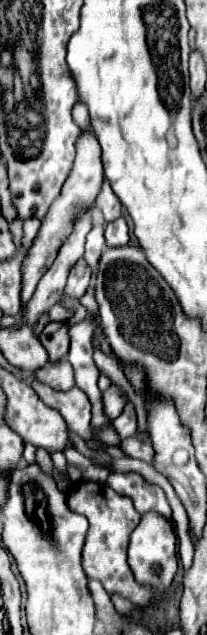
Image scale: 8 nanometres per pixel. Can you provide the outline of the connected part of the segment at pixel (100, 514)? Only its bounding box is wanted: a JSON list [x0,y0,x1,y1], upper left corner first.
[66,480,160,606]

